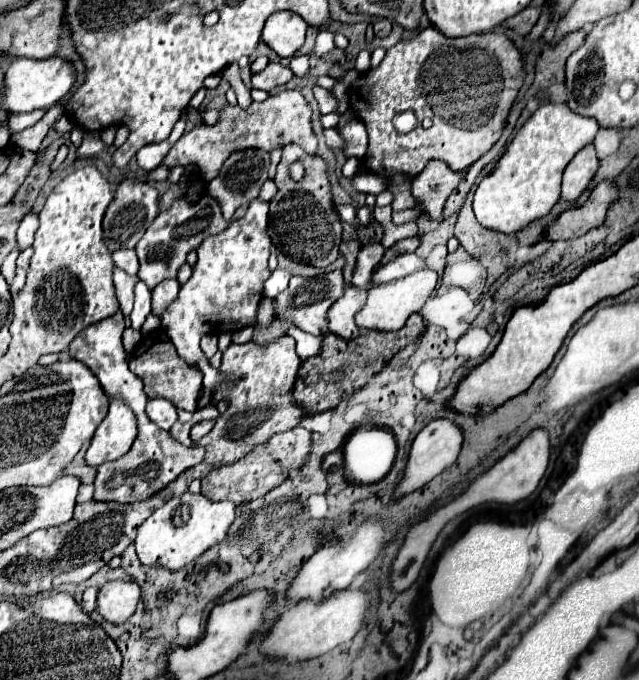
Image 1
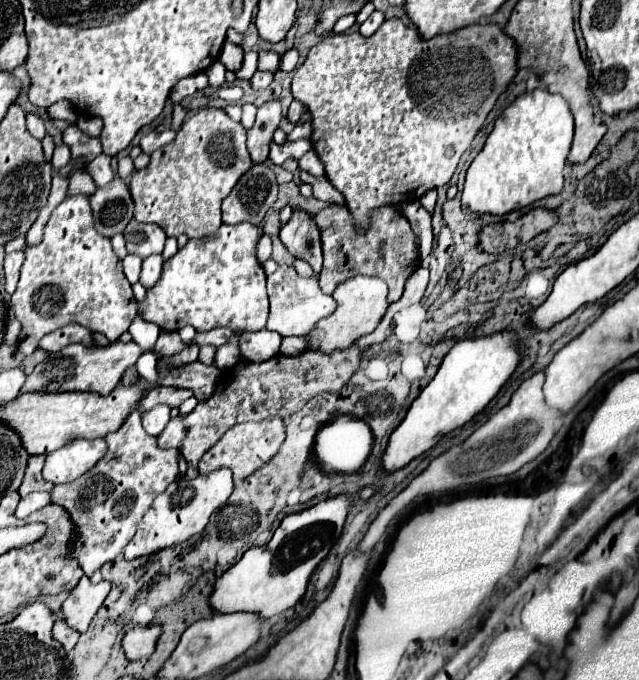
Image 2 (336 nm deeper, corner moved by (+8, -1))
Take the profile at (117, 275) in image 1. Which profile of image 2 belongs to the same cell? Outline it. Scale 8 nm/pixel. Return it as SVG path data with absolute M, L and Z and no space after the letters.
M127 255L123 259L123 273L129 279L129 283L135 285L139 281L139 273L141 273L141 259L137 255Z

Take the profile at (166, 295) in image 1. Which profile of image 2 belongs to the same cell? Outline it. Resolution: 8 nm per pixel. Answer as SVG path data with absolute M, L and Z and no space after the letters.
M151 255L143 261L143 271L141 271L141 279L139 283L145 287L145 289L151 289L159 277L161 277L161 271L163 271L163 257L161 255Z

